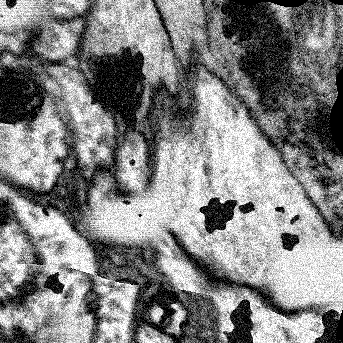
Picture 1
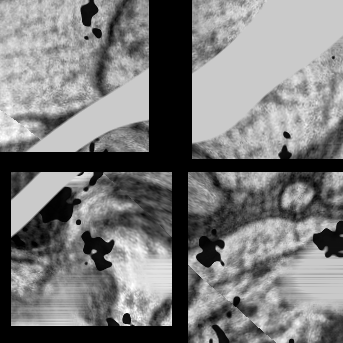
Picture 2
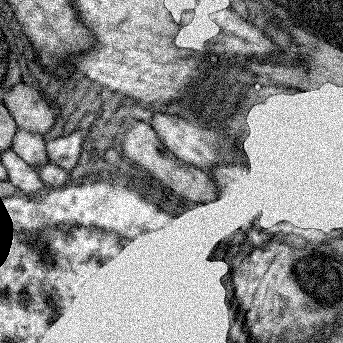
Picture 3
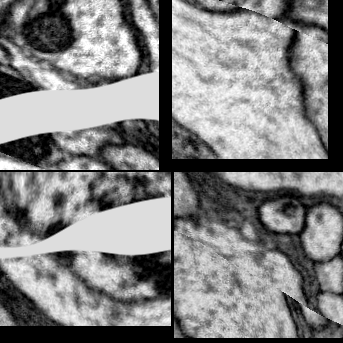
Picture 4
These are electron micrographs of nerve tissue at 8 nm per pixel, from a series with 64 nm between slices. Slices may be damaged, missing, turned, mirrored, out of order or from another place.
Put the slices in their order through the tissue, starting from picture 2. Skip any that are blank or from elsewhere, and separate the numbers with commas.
2, 4, 1, 3

